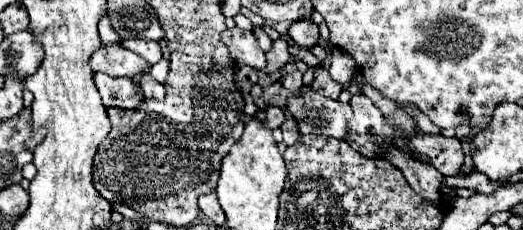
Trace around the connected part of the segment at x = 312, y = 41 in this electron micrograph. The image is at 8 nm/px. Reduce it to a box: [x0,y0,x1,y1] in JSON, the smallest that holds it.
[288,20,320,48]

